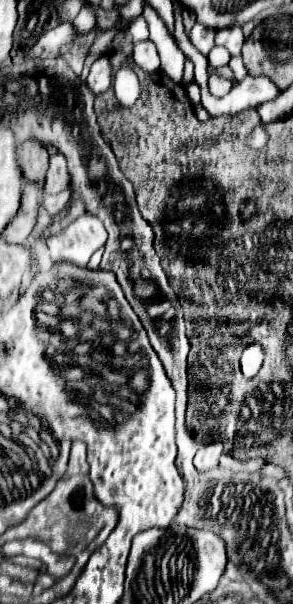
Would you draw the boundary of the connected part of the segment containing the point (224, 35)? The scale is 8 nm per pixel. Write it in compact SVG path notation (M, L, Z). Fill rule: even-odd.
M239 25L217 31L217 45L227 47L231 55L241 55L243 43L245 43L245 37L243 37L243 31Z

